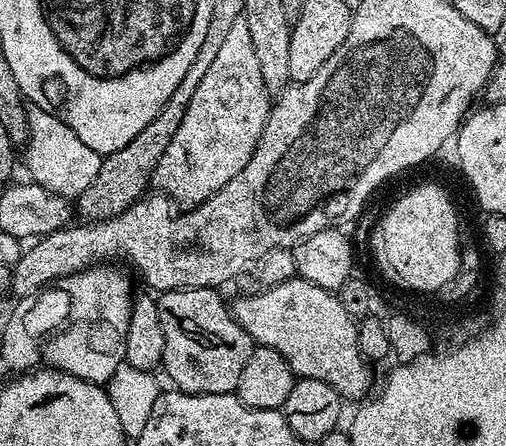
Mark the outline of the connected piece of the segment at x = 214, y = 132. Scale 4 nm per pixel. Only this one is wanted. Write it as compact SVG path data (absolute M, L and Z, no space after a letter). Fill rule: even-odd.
M242 17L234 21L230 34L222 40L214 61L210 61L210 69L206 69L206 77L198 81L186 117L182 117L174 141L162 153L162 161L158 161L155 186L160 186L157 188L181 208L197 207L246 169L246 161L250 161L262 137L269 110L270 94L254 58L250 29L246 29Z

